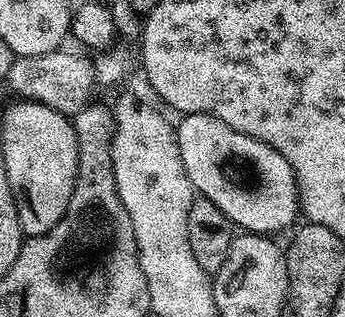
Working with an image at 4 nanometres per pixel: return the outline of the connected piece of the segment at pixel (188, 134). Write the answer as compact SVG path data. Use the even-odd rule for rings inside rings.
M190 112L178 120L181 121L176 121L175 131L187 178L193 183L194 189L202 197L213 202L233 226L258 234L277 234L273 232L294 227L293 219L299 216L297 175L287 162L287 158L279 154L279 150L227 126L227 122L215 118L210 112Z

